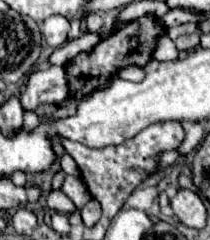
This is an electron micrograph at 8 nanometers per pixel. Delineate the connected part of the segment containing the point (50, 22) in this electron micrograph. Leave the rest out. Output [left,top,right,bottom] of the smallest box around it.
[43,16,69,48]

